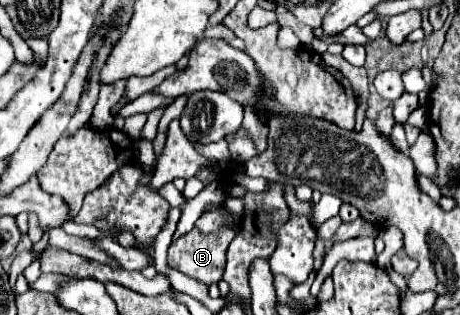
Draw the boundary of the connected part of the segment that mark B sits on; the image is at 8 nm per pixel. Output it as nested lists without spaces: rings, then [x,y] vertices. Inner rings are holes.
[[[191,229],[169,247],[169,265],[187,277],[211,285],[221,281],[225,271],[225,253],[235,237],[235,231],[225,231],[219,237],[203,235]]]

